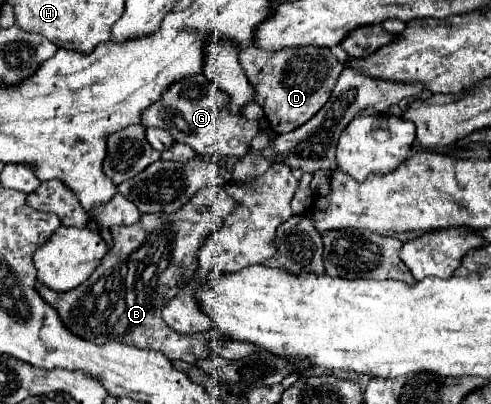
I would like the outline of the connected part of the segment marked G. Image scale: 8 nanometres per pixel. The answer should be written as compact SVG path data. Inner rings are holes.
M204 74L184 78L176 82L146 114L142 114L144 126L164 128L176 142L188 144L200 156L236 156L242 158L258 134L258 122L230 114L230 96L214 86Z

